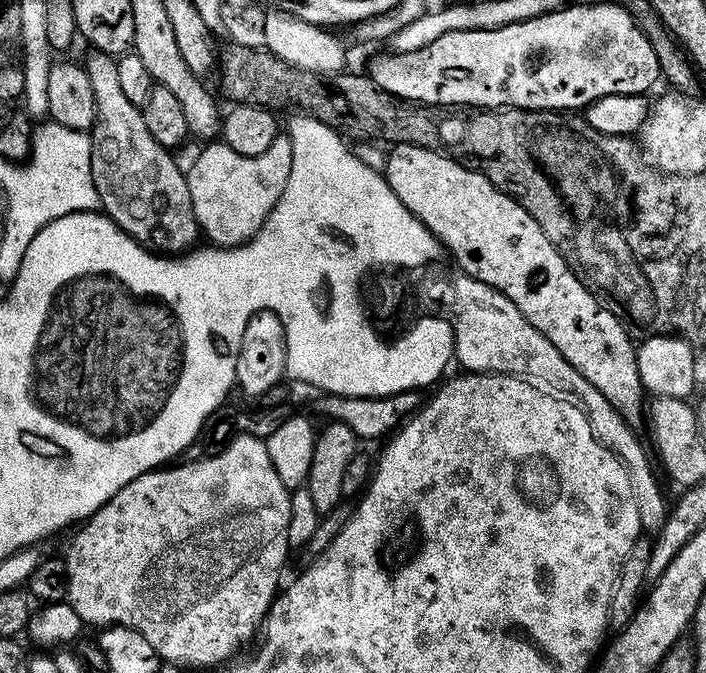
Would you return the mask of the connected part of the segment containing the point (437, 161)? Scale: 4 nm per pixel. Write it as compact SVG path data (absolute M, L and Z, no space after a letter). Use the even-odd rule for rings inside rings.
M397 144L391 149L388 165L382 168L382 175L388 181L390 190L423 222L445 249L452 251L459 271L466 276L488 283L517 306L530 323L542 332L558 348L562 357L574 366L591 385L605 395L605 398L629 422L640 416L640 399L646 396L646 389L640 382L637 345L623 320L619 320L609 308L596 299L594 293L568 268L568 263L546 238L546 234L534 222L527 210L498 190L481 172L417 144Z

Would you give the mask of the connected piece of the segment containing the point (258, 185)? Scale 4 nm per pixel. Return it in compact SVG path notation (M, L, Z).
M278 134L274 138L270 150L257 156L238 154L234 150L230 150L230 146L223 142L212 142L204 146L204 149L197 154L192 169L189 167L186 172L190 186L190 202L194 202L194 214L196 221L200 224L201 233L205 237L209 236L212 239L209 241L221 248L234 248L237 244L249 243L274 210L274 206L290 178L291 169L292 143L284 134Z

